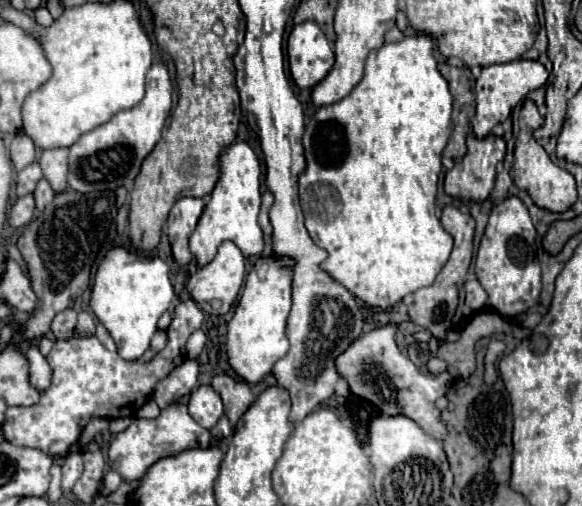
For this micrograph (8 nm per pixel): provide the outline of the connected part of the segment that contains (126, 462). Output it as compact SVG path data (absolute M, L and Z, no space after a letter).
M171 404L169 408L161 410L161 414L153 420L143 420L143 418L133 418L131 426L117 434L115 440L109 446L109 464L111 470L115 470L125 482L135 482L141 480L147 468L157 462L163 456L177 454L187 448L207 448L211 444L211 434L203 426L195 424L191 420L187 406L185 404Z

